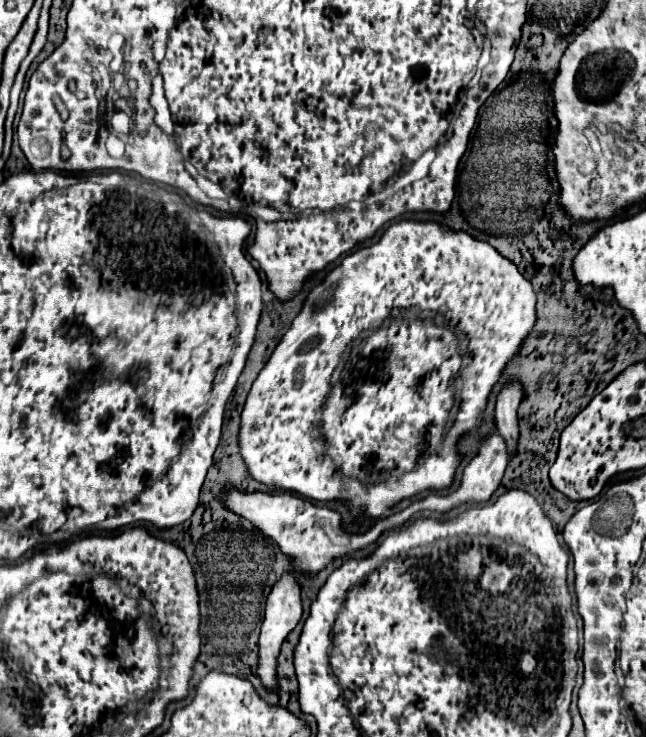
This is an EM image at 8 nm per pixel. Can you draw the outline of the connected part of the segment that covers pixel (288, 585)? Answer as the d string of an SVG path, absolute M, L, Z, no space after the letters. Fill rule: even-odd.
M284 574L278 584L274 584L268 600L266 600L266 616L260 630L260 666L258 676L264 680L264 686L274 690L276 688L276 656L280 652L282 640L288 636L290 630L298 624L302 616L302 602L300 602L300 586L292 574Z

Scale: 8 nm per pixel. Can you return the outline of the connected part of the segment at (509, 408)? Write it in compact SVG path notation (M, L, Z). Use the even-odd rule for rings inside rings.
M518 382L508 384L496 402L496 428L498 434L504 438L506 442L506 450L508 456L514 456L518 452L518 404L522 400L522 390L518 386Z

